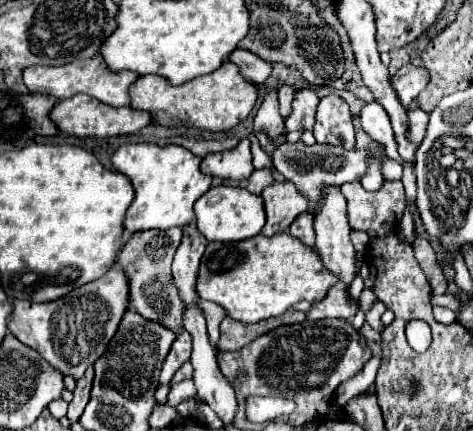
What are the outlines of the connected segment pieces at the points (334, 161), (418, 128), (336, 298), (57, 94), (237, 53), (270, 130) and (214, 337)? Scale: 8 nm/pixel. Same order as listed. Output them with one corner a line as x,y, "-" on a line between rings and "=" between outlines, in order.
284,142
274,150
272,164
288,182
292,182
308,198
308,208
310,208
308,212
316,214
316,210
322,204
322,190
328,186
342,186
344,182
360,180
366,174
366,156
370,154
376,154
384,162
382,174
386,180
402,180
402,168
398,168
394,160
386,158
384,152
364,152
358,148
346,150
342,146
328,146
328,144
306,146
304,142
294,142
294,144
=
414,110
414,112
408,112
408,122
410,122
410,132
408,132
408,138
414,142
414,144
420,144
424,134
426,134
426,124
428,124
428,114
424,110
=
336,282
336,286
332,286
332,290
328,290
328,294
320,302
312,304
308,318
310,320
322,320
322,318
350,320
354,314
356,314
354,300
350,296
346,298
346,286
342,282
=
94,56
82,62
70,62
64,66
28,66
24,68
24,84
28,86
30,92
40,92
40,94
50,94
58,100
66,100
74,94
88,94
94,96
96,100
108,104
108,106
128,106
128,88
130,84
138,78
138,74
132,74
128,70
122,72
108,72
108,68
104,66
104,62
=
234,50
228,56
228,60
234,62
240,68
240,74
244,74
244,78
248,82
254,82
256,86
264,84
264,80
272,72
272,64
270,62
264,62
262,58
258,58
256,54
252,54
248,50
=
276,90
268,92
254,116
254,130
262,130
268,136
276,138
284,132
284,120
278,112
278,98
276,98
=
204,302
200,308
204,310
204,318
206,318
206,324
208,324
208,336
210,336
210,342
216,346
216,342
218,342
218,338
220,338
218,326
220,326
220,322
224,320
226,312
224,312
220,306
212,304
212,302

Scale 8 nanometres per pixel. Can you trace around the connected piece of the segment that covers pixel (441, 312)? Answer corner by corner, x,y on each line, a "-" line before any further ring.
434,306
434,308
432,308
432,312
434,312
434,318
436,318
436,322
440,322
440,324
452,324
452,322
456,320
456,314
454,314
450,308

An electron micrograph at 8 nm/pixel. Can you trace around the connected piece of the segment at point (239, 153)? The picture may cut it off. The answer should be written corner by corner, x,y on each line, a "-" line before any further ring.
248,138
240,140
234,150
216,152
202,158
200,170
212,178
222,180
244,180
254,172
252,166
251,141

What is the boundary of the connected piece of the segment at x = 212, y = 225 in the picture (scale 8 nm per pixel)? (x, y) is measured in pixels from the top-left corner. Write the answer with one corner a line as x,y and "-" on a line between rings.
216,186
210,188
198,202
194,204
196,212
196,226
198,230
210,240
210,242
240,242
246,238
252,238
260,234
266,214
264,214
264,202
260,196
250,194
244,188
232,188
232,186

